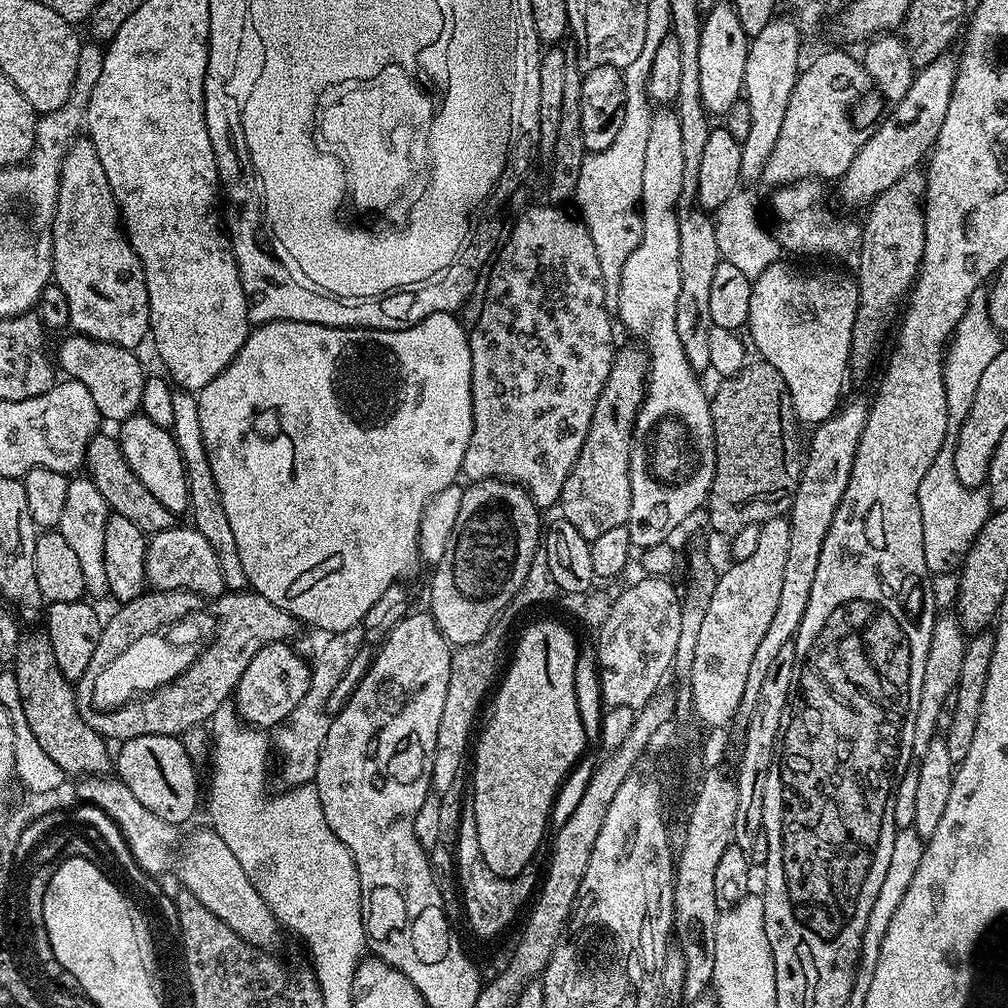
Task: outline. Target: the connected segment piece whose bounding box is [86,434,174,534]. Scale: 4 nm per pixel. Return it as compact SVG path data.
M98 434L90 442L86 472L94 482L94 486L98 486L102 498L106 498L109 509L117 516L130 518L130 522L134 522L134 526L138 526L138 530L142 530L145 534L164 532L173 527L174 513L166 510L166 506L162 506L162 502L158 502L158 498L154 498L154 494L150 494L150 490L142 486L142 482L138 482L138 478L124 460L119 439L115 435L104 435Z

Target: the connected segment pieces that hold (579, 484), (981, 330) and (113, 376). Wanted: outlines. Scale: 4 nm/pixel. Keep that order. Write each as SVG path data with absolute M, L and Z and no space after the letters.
M640 346L635 347L636 348L624 348L621 352L619 349L619 351L613 355L610 374L606 378L606 384L602 386L602 394L598 394L598 402L594 406L594 418L590 418L590 430L586 434L586 442L582 442L582 450L578 454L578 458L570 470L570 474L562 486L562 494L560 495L560 503L558 505L559 511L564 511L561 512L563 519L568 520L570 526L574 526L574 530L578 530L578 534L582 534L582 538L586 538L589 541L598 538L605 530L614 530L614 526L625 526L628 523L628 515L630 514L630 450L632 449L632 428L636 424L636 415L646 395L649 366L645 349Z
M981 290L975 292L966 306L966 314L962 314L962 322L952 331L952 338L946 345L944 354L944 385L946 386L946 414L948 415L948 431L955 434L960 431L964 420L970 414L970 406L974 406L974 393L978 391L978 382L986 371L986 366L998 358L998 354L1006 346L988 313L988 293Z
M68 334L60 344L58 368L61 373L64 371L63 375L67 379L82 382L82 386L90 390L90 398L94 398L94 406L98 406L101 417L105 421L122 422L128 416L140 412L146 371L144 372L136 355L137 353L130 348L114 346L110 342L98 342L88 336Z

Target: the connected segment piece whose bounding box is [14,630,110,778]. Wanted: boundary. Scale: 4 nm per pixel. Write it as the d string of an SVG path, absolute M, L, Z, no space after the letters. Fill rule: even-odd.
M25 631L20 638L14 673L18 684L18 698L30 731L38 738L39 745L50 754L61 770L72 778L85 774L104 774L110 768L109 745L78 714L76 689L73 681L66 679L54 659L54 646L47 631Z

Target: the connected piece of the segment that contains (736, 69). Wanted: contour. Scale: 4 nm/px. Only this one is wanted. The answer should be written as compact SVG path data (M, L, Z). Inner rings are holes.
M717 2L707 9L700 26L698 46L698 78L702 86L704 109L710 114L725 114L741 99L746 74L746 54L750 37L742 30L740 16L731 3Z

